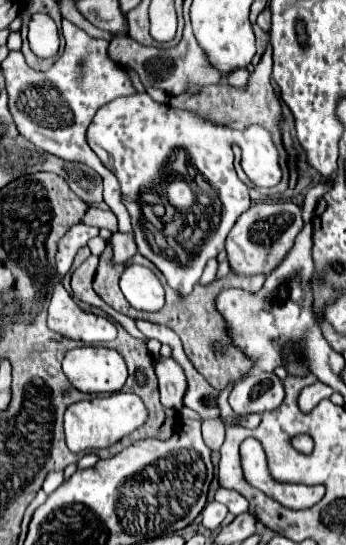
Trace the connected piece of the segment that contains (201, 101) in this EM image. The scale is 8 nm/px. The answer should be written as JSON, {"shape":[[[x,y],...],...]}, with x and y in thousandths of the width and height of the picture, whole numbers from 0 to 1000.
{"shape":[[[775,83],[757,112],[740,119],[734,134],[723,138],[723,152],[717,152],[711,163],[682,163],[682,160],[659,160],[659,156],[607,156],[607,160],[595,160],[595,163],[590,163],[584,171],[572,171],[572,174],[538,174],[538,171],[509,174],[509,178],[491,182],[491,193],[526,200],[526,193],[538,193],[538,189],[561,193],[561,185],[566,185],[561,200],[538,200],[538,204],[561,204],[561,207],[572,207],[572,211],[584,211],[590,218],[618,222],[618,226],[630,222],[630,229],[653,229],[653,233],[694,237],[694,240],[717,237],[723,229],[757,229],[763,237],[775,237],[780,248],[786,248],[786,255],[792,255],[792,262],[798,262],[798,272],[806,279],[806,301],[815,312],[815,328],[806,338],[798,339],[792,354],[815,354],[832,347],[832,283],[815,264],[812,229],[821,224],[821,215],[815,211],[812,183],[803,180],[780,150],[786,119],[786,90],[780,90],[780,83]]]}

